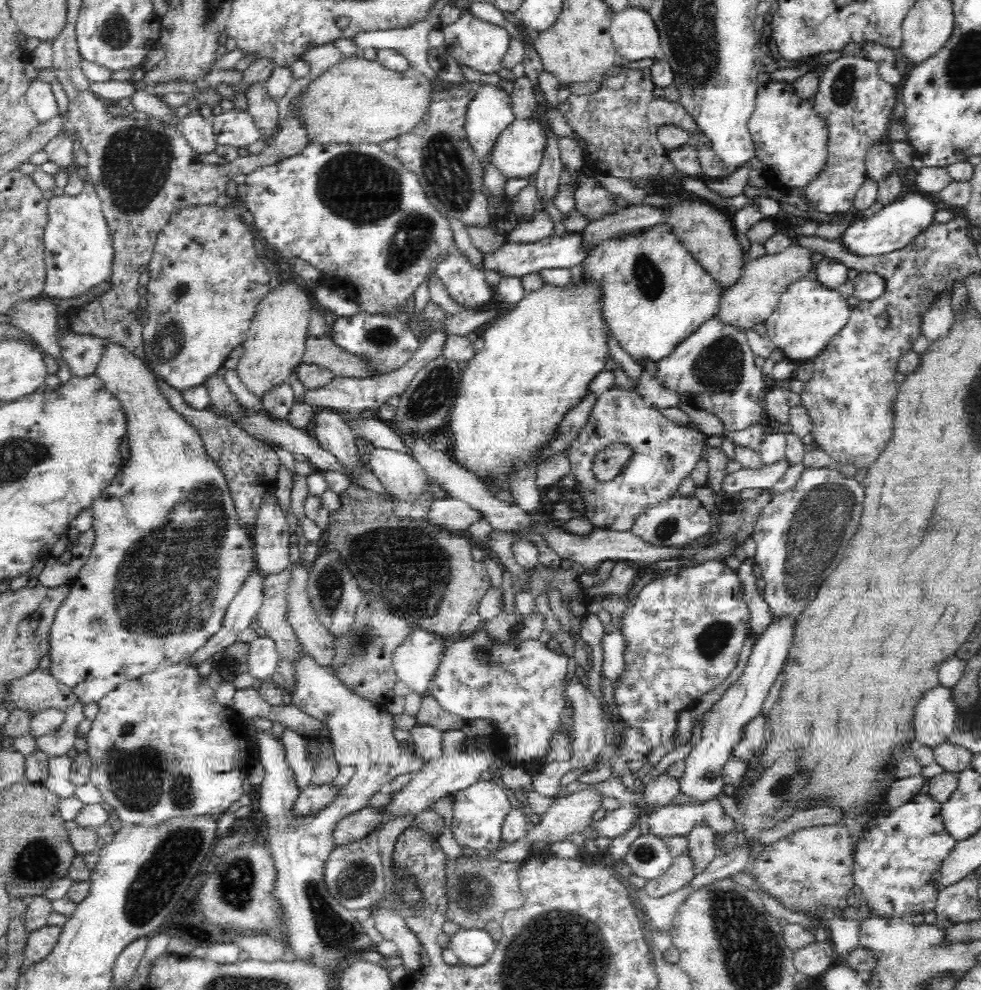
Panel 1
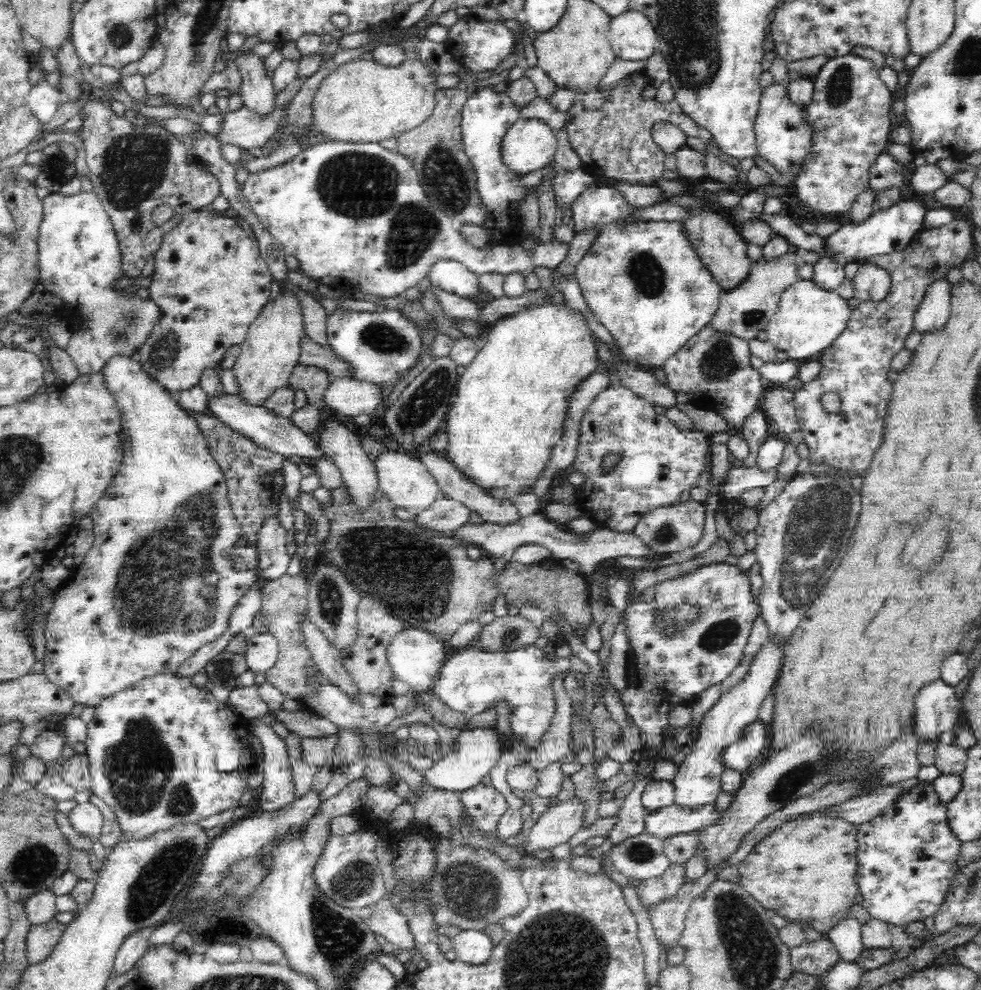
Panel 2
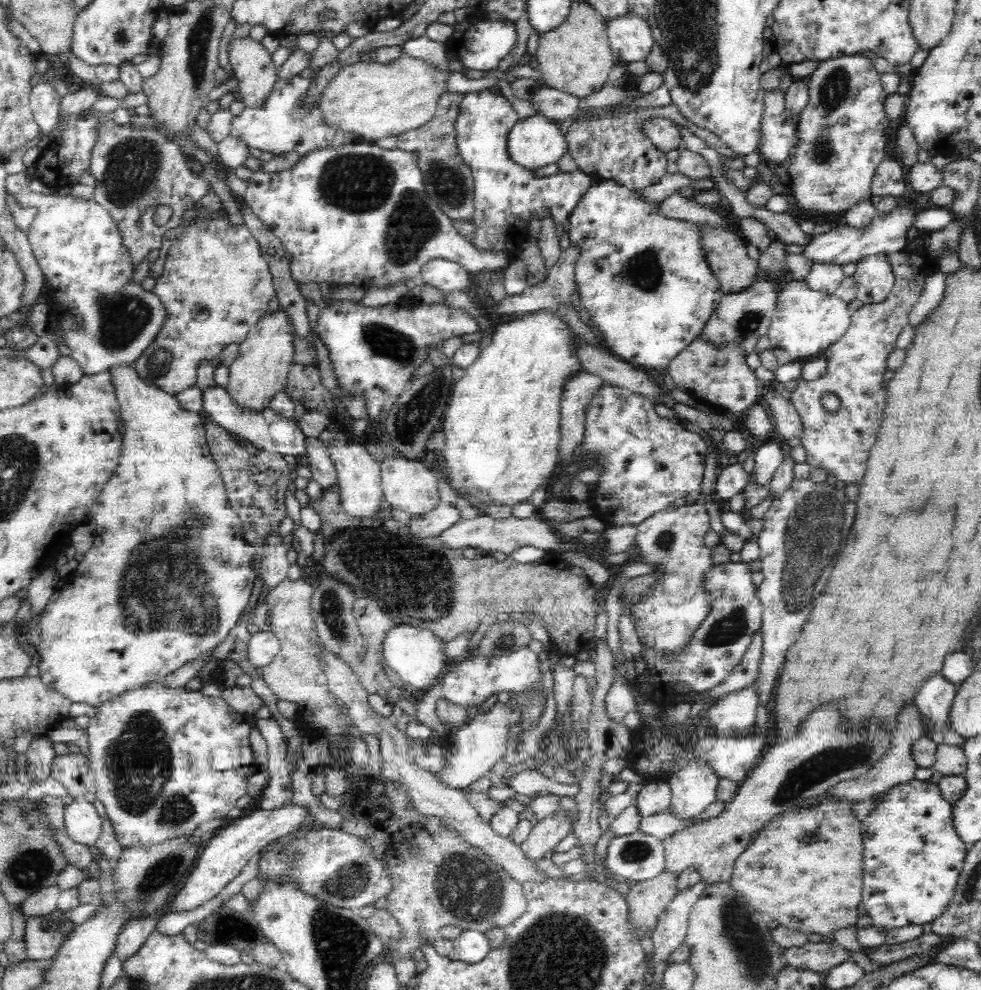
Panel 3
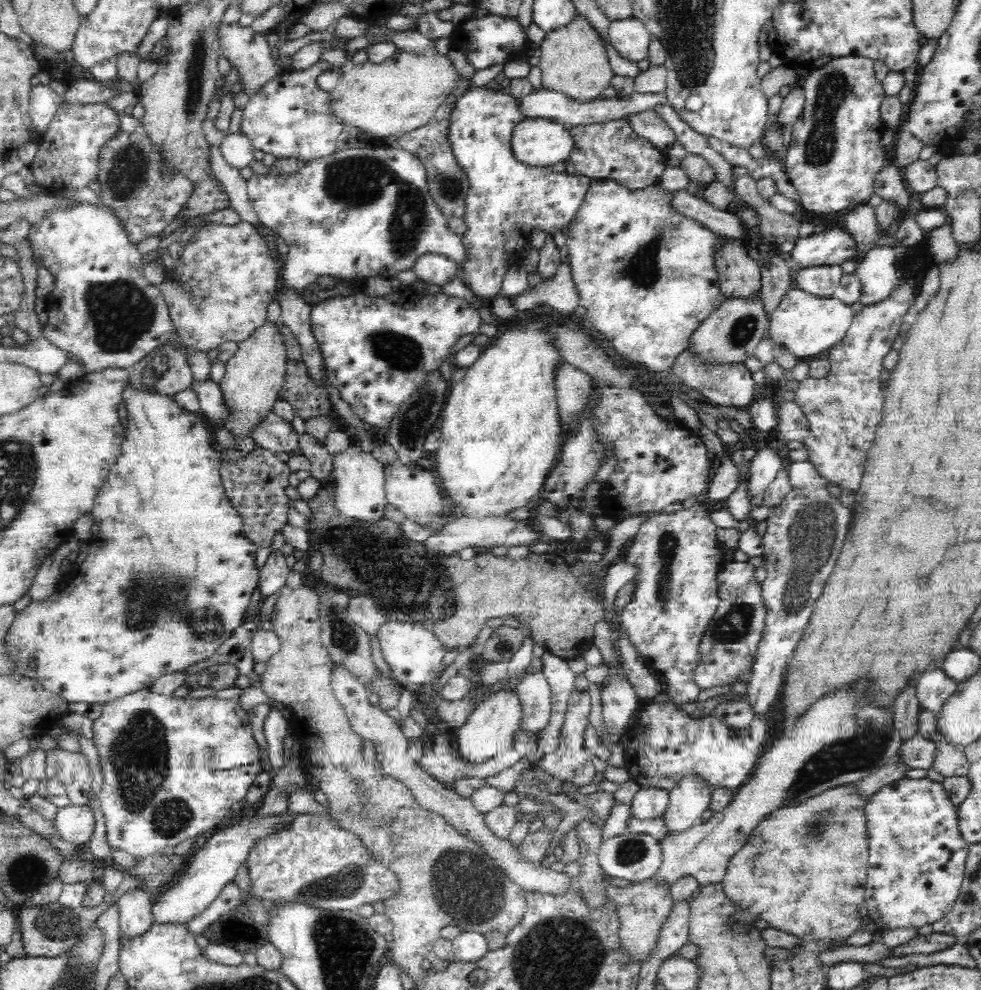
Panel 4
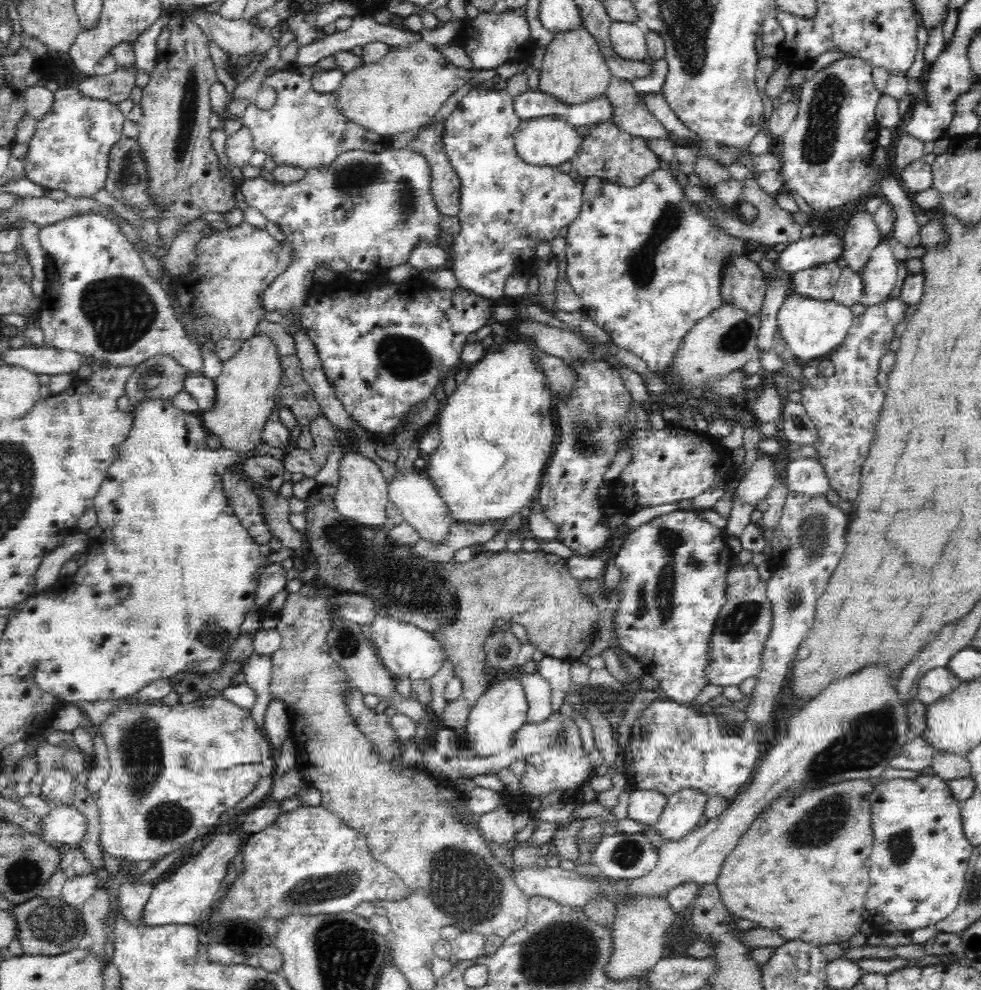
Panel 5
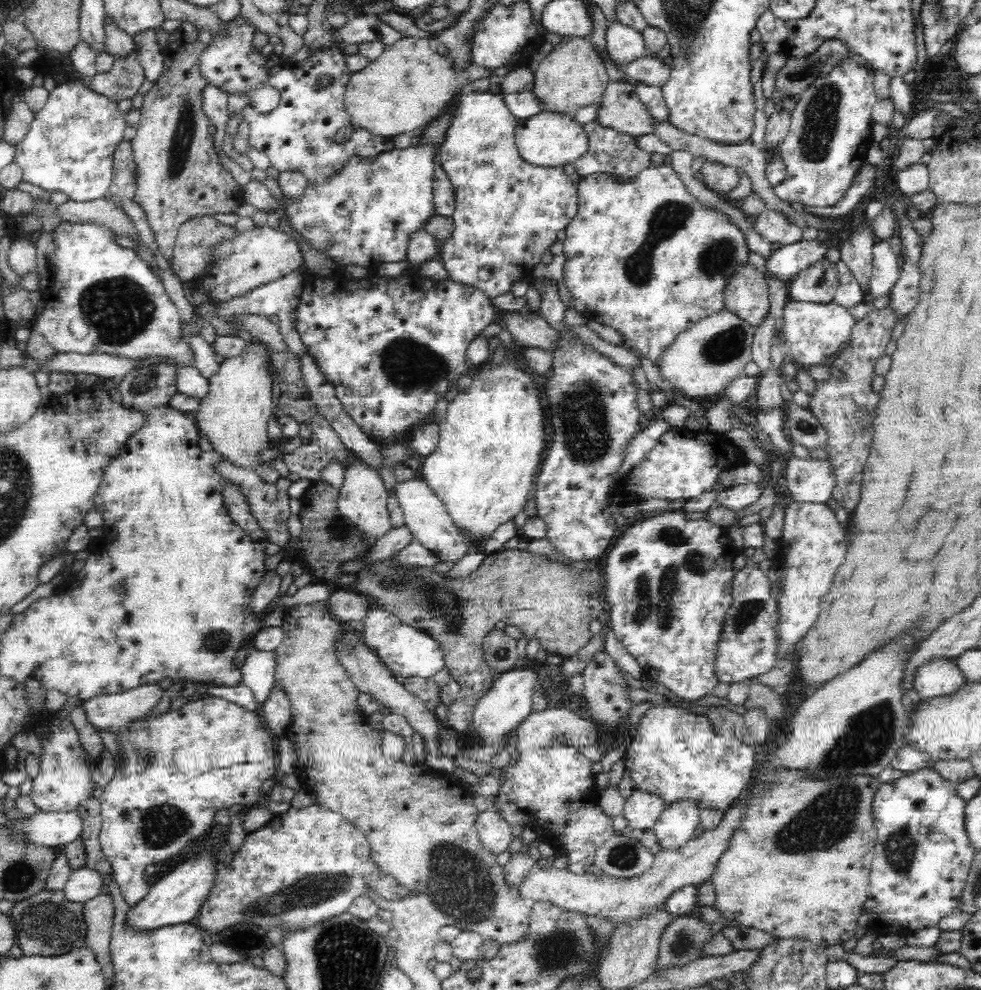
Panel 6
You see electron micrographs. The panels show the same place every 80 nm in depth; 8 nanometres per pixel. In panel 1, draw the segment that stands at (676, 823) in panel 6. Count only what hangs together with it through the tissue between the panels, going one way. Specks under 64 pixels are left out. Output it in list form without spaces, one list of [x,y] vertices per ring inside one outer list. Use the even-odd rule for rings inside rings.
[[[788,617],[776,618],[770,622],[761,637],[753,644],[743,674],[723,692],[712,708],[702,718],[701,740],[684,758],[684,774],[678,778],[680,794],[688,798],[688,803],[702,803],[716,799],[722,792],[722,773],[728,762],[732,746],[740,742],[744,727],[761,714],[761,706],[770,687],[783,670],[788,650],[792,642],[792,632],[796,622]]]

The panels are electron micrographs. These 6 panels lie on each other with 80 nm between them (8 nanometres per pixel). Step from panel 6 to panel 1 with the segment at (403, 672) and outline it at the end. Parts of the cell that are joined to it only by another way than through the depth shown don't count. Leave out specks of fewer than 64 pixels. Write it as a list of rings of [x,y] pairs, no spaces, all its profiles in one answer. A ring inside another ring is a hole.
[[[412,629],[408,637],[392,650],[392,664],[397,675],[397,681],[408,686],[410,692],[424,694],[435,676],[439,662],[443,657],[445,646],[440,637],[426,629]]]

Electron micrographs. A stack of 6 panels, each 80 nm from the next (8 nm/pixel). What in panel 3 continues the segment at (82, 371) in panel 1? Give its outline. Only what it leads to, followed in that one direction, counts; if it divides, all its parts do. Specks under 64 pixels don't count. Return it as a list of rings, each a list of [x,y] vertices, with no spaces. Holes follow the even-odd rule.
[[[25,172],[7,174],[5,187],[22,207],[38,209],[28,229],[27,239],[45,276],[49,301],[54,300],[62,308],[58,314],[60,328],[52,335],[56,342],[63,341],[70,348],[71,357],[78,361],[85,375],[98,374],[114,365],[132,366],[164,326],[165,308],[160,297],[133,280],[136,264],[131,262],[127,248],[121,244],[121,232],[112,215],[94,199],[84,202],[71,194],[37,194],[27,187]]]

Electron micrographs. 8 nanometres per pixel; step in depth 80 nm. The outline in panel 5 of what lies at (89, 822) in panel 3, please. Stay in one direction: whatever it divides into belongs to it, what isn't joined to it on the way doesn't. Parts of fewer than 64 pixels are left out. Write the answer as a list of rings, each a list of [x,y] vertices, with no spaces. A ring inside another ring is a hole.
[[[58,805],[40,817],[40,840],[49,845],[60,843],[65,847],[79,844],[86,832],[84,816],[74,805]]]

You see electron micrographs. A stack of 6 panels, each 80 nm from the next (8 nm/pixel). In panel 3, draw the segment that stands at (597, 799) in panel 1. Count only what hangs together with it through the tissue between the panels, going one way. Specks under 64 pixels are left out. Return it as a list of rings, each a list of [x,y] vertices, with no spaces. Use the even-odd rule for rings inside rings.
[[[559,809],[555,817],[539,820],[531,828],[529,835],[521,843],[522,852],[531,861],[543,858],[548,850],[553,851],[554,846],[570,833],[570,830],[570,820],[566,818],[564,811]]]

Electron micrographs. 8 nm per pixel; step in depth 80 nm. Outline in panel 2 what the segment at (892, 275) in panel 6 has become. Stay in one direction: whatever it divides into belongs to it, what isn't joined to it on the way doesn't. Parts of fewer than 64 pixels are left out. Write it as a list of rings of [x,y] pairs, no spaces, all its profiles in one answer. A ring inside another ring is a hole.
[[[864,261],[862,265],[858,264],[852,281],[854,297],[865,303],[884,300],[891,287],[891,276],[888,271],[873,262]]]

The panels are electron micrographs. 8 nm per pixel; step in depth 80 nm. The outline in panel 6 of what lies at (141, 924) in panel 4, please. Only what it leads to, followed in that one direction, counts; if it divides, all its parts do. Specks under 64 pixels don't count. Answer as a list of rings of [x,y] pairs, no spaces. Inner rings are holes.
[[[215,696],[198,698],[194,702],[189,701],[178,710],[168,710],[161,715],[145,715],[143,719],[130,723],[124,730],[118,731],[118,740],[120,740],[122,750],[124,750],[124,762],[122,762],[124,768],[122,768],[120,772],[115,772],[116,776],[112,778],[110,784],[107,784],[98,792],[97,797],[101,806],[102,817],[99,841],[102,852],[112,865],[112,876],[120,887],[120,891],[127,904],[127,909],[131,909],[137,903],[140,903],[140,900],[144,899],[144,896],[148,894],[152,886],[152,881],[149,880],[145,874],[148,864],[154,865],[172,858],[180,852],[192,838],[202,836],[202,834],[210,828],[210,824],[214,824],[214,814],[216,814],[217,810],[229,808],[233,804],[240,804],[244,808],[251,808],[251,805],[265,793],[262,790],[264,781],[268,780],[268,778],[278,778],[280,774],[278,772],[278,763],[276,762],[275,742],[266,731],[262,723],[262,718],[254,712],[246,710],[243,706],[234,704],[229,700],[224,700],[224,698],[216,698]]]

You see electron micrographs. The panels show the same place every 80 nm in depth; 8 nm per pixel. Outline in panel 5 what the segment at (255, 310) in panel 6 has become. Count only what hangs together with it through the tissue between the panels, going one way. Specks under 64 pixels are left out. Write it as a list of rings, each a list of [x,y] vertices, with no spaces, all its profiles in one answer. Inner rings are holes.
[[[390,149],[383,150],[374,153],[372,151],[363,150],[347,150],[342,154],[339,154],[335,161],[325,169],[308,169],[303,179],[300,182],[290,183],[290,186],[284,186],[284,184],[270,184],[266,180],[262,180],[262,177],[253,179],[246,179],[243,183],[240,183],[242,195],[244,195],[244,201],[250,205],[250,207],[257,208],[264,216],[266,220],[270,222],[276,222],[280,226],[285,240],[289,242],[293,249],[293,259],[291,265],[282,273],[279,274],[272,284],[264,288],[263,294],[260,294],[259,302],[264,307],[264,312],[279,312],[282,315],[282,324],[286,333],[292,336],[295,344],[295,332],[297,326],[295,325],[296,314],[298,314],[300,308],[306,300],[306,294],[311,288],[310,284],[314,284],[312,279],[312,270],[316,268],[316,264],[326,264],[330,270],[334,272],[346,272],[346,270],[360,270],[360,272],[368,272],[368,270],[386,270],[388,266],[398,266],[398,264],[404,264],[408,262],[408,256],[410,256],[412,248],[421,241],[433,242],[433,244],[442,244],[442,239],[438,237],[438,218],[440,218],[440,211],[438,211],[436,204],[433,200],[433,194],[431,193],[431,168],[428,164],[427,158],[420,152],[414,152],[407,149]]]

